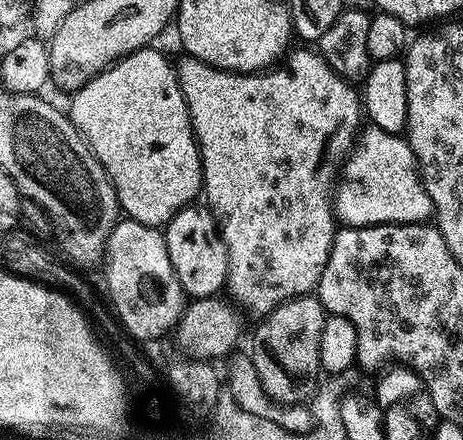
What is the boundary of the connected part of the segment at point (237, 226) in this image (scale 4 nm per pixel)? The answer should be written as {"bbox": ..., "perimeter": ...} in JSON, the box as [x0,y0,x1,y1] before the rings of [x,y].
{"bbox":[173,49,361,319],"perimeter":[[[299,49],[293,53],[286,58],[287,65],[258,73],[230,73],[186,55],[179,55],[173,61],[177,83],[191,116],[191,130],[199,145],[203,164],[201,193],[204,198],[207,196],[206,208],[215,216],[227,248],[229,267],[225,289],[231,292],[230,300],[254,319],[268,317],[281,303],[318,290],[321,271],[337,232],[327,181],[319,174],[323,156],[338,129],[339,145],[347,151],[360,128],[361,97],[356,86],[334,73],[318,52]]]}

